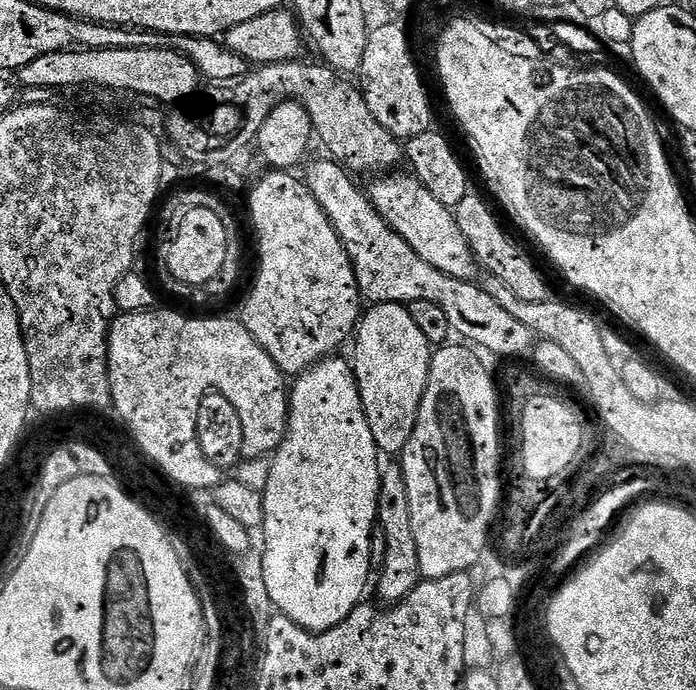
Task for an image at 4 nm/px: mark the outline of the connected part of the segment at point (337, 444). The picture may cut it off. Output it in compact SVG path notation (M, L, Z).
M325 358L319 364L312 365L306 372L301 372L295 377L291 385L288 398L288 428L284 431L284 440L276 449L269 463L269 481L262 495L264 501L264 548L262 547L262 574L266 578L266 590L270 590L270 602L279 615L290 618L300 628L307 632L325 632L338 626L354 611L365 599L364 587L369 587L368 571L373 571L374 561L371 558L371 536L378 521L378 498L380 497L380 470L381 457L374 442L374 434L370 434L370 422L366 422L366 414L362 406L360 391L352 373L351 363L347 359Z

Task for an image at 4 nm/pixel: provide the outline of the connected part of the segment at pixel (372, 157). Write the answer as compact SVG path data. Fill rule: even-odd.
M280 63L280 72L276 72L276 76L280 76L280 80L288 80L288 90L284 96L295 98L310 114L315 135L328 151L325 153L352 174L391 173L395 169L392 167L402 160L401 141L390 135L382 122L370 114L370 106L366 106L366 98L355 83L343 84L340 81L343 79L334 78L332 69L323 63L308 63Z

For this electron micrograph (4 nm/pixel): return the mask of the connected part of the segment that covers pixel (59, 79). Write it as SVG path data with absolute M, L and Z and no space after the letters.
M125 46L123 48L97 48L95 50L65 50L62 52L51 52L46 54L42 58L34 58L34 62L30 62L25 68L20 69L18 73L18 79L20 79L19 87L21 89L29 88L32 92L48 92L51 88L80 88L83 84L93 84L96 88L117 88L120 92L133 92L136 96L149 96L152 100L161 100L164 104L176 104L182 101L184 98L190 97L196 90L198 82L200 83L200 75L193 63L187 59L180 52L168 48L131 48L131 46Z

